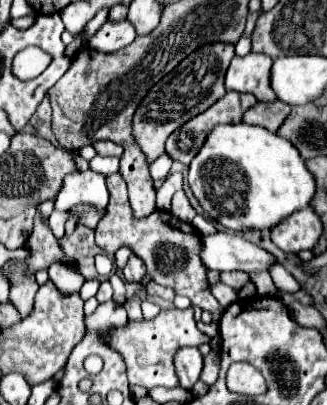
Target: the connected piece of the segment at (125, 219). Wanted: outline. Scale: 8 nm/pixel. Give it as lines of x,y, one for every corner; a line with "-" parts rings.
118,172
110,174
106,178
106,184
110,192
110,202
106,208
106,216
98,222
98,228
96,228
96,244
110,256
122,246
132,248
132,252
146,262
148,274
152,276
154,282
174,288
176,294
180,296
188,296
194,306
200,306
202,310
212,312
212,321
219,323
223,309
218,304
218,300
212,296
212,292
208,290
206,268
200,260
198,232
190,224
162,210
152,212
152,216
144,220
132,220
132,212
128,208
128,194
126,194
122,176

